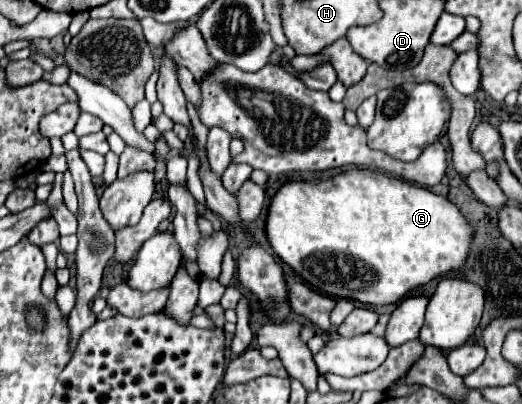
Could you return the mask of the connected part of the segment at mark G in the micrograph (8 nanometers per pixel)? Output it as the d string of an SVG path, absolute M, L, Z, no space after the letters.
M352 169L320 183L286 183L272 199L266 233L274 253L310 287L336 299L360 301L364 305L398 303L412 289L444 273L458 271L464 267L474 239L472 223L446 197L368 169Z

